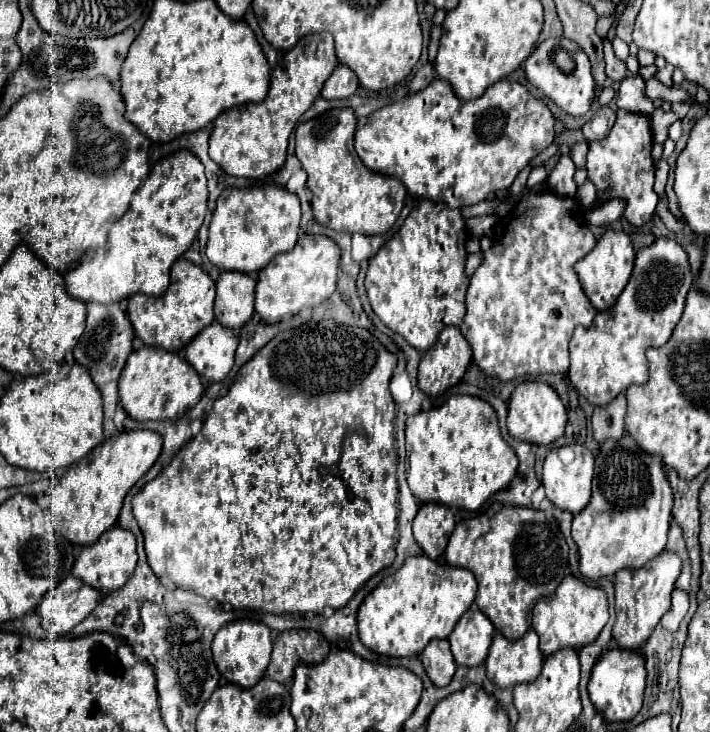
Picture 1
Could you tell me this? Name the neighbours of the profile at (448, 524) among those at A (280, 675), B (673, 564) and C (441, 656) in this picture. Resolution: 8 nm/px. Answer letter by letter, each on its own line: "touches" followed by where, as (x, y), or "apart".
A: apart
B: apart
C: apart

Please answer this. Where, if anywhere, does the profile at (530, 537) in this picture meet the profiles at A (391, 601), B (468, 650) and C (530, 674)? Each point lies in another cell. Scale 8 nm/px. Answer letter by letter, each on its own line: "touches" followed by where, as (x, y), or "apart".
A: touches (470, 572)
B: touches (486, 616)
C: touches (511, 638)

